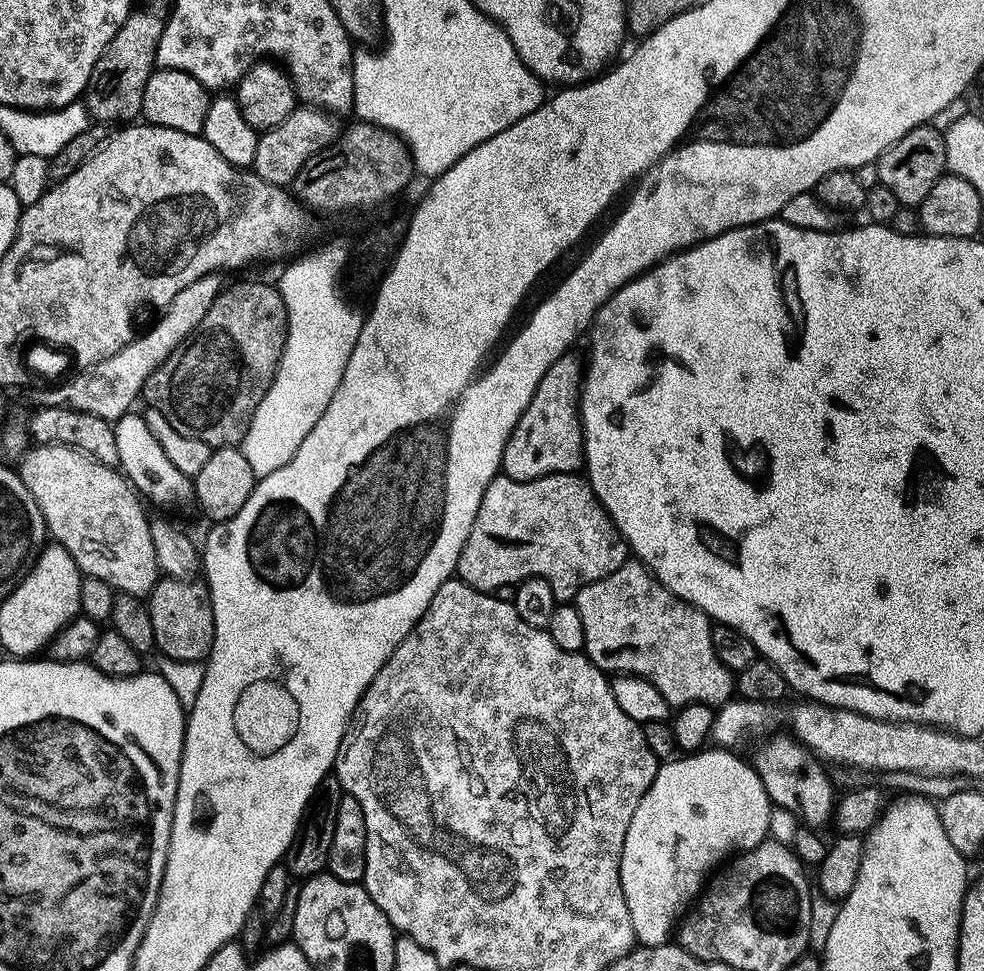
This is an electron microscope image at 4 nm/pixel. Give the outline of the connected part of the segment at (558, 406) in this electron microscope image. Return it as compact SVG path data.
M565 354L542 374L534 398L518 418L500 459L503 475L526 482L559 472L579 473L584 467L584 431L580 425L580 386L585 365L573 354Z

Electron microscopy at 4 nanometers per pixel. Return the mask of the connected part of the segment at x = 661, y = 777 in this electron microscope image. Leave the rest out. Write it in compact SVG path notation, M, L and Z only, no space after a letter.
M712 746L681 755L681 760L661 763L650 790L646 790L642 802L638 802L638 810L634 810L634 818L630 818L630 830L626 830L626 842L622 846L620 881L630 910L630 922L634 922L634 934L645 948L669 943L671 936L668 935L671 932L673 935L686 909L699 897L713 869L723 865L733 854L749 852L769 839L770 814L774 805L755 767L749 761L747 764L739 760L736 754Z

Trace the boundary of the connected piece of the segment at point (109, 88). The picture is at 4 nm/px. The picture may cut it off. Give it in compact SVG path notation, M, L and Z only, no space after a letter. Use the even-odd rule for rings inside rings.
M133 10L126 22L118 26L118 34L110 38L102 58L90 74L88 87L84 89L82 103L88 109L93 121L120 126L132 122L142 113L142 94L146 94L146 82L150 82L156 68L156 47L158 38L162 38L165 17L156 10Z

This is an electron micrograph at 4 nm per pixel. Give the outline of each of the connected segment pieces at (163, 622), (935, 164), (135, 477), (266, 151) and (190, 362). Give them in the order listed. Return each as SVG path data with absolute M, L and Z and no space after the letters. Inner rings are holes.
M161 578L153 586L146 603L153 626L153 642L161 657L182 662L200 662L207 657L214 642L214 610L207 583L200 581L199 584L196 578Z
M931 123L918 126L906 134L894 146L890 146L875 161L874 169L878 175L879 183L886 186L886 190L892 191L897 196L898 202L905 209L915 209L930 194L934 182L938 182L946 174L946 142L945 133L939 128L932 128Z
M129 414L115 421L114 442L118 442L118 468L126 477L129 484L145 501L153 500L160 508L193 507L196 498L193 477L182 474L170 458L166 458L166 450L158 446L158 438L150 430L143 415ZM148 499L148 500L147 500Z
M300 106L281 126L261 133L252 170L256 176L271 185L289 187L300 170L323 150L329 149L339 139L340 127L331 113L311 106Z
M260 280L236 284L233 288L225 287L187 343L173 352L165 364L158 366L154 374L150 374L144 384L143 403L158 410L158 414L162 414L162 418L178 430L178 434L198 438L214 450L243 445L254 410L258 410L258 402L262 402L276 376L287 337L288 311L284 299L280 297L279 287L272 285L271 288Z

